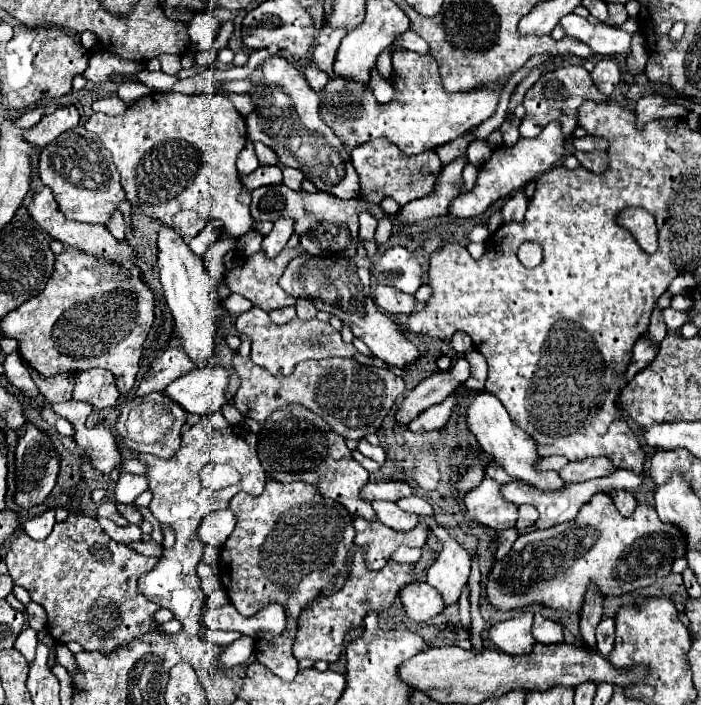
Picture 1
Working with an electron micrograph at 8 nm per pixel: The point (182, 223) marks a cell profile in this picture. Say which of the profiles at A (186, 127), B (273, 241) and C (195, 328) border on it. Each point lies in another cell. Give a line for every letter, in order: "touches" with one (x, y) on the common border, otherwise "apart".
A: touches (190, 210)
B: apart
C: touches (178, 231)

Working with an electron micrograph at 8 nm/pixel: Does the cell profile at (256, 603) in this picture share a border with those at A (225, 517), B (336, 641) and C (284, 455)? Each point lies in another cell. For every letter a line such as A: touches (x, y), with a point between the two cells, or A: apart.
A: touches (233, 525)
B: touches (296, 626)
C: touches (318, 492)

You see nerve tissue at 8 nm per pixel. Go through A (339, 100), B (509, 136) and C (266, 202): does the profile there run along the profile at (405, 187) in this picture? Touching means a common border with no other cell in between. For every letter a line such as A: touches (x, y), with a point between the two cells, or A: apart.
A: touches (393, 145)
B: apart
C: touches (367, 201)

